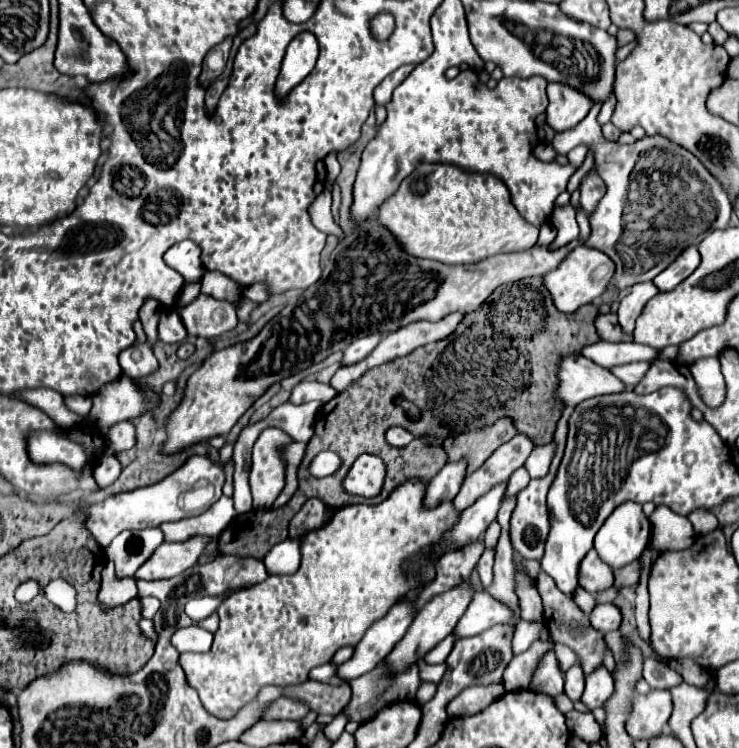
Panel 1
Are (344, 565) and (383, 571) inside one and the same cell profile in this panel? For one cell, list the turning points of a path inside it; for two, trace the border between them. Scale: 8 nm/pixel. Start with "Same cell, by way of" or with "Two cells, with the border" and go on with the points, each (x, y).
Same cell, by way of (362, 561)

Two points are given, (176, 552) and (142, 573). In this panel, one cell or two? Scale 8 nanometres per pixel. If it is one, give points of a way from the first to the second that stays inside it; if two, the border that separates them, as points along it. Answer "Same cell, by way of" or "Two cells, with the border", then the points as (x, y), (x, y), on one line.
Same cell, by way of (143, 572)

